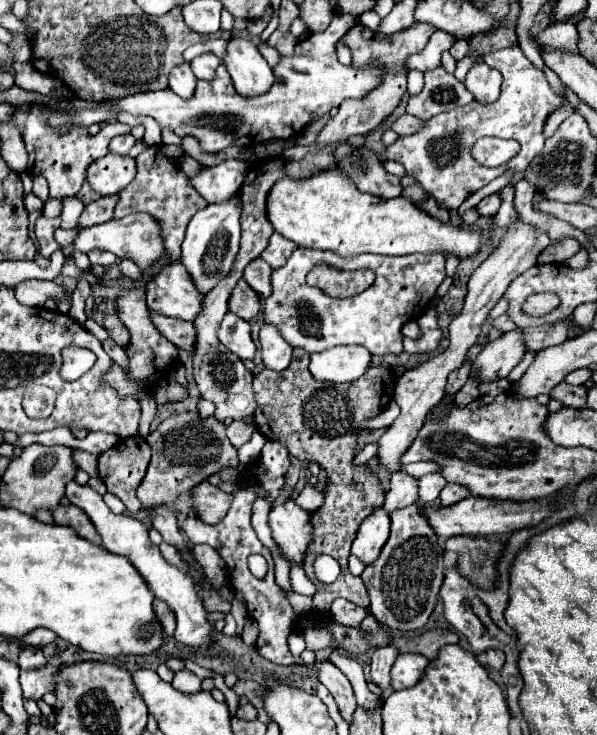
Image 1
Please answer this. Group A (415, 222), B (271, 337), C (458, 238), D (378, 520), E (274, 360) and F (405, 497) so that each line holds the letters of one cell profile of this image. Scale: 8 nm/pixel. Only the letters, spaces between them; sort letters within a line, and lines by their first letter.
A C
B E
D
F

